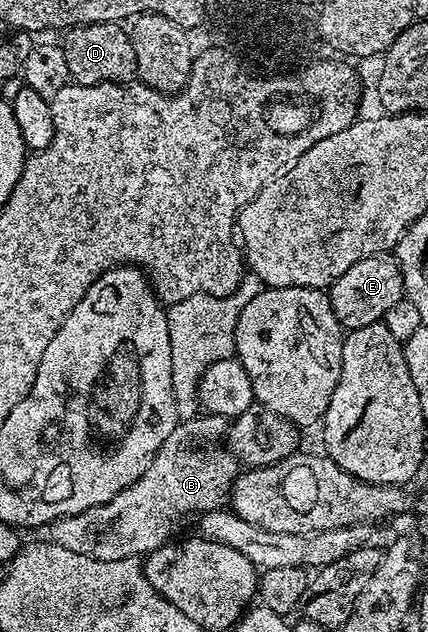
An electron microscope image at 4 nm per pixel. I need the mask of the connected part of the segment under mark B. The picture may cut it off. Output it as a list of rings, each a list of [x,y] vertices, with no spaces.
[[[205,418],[202,419],[190,419],[187,421],[187,423],[182,423],[182,421],[175,422],[174,428],[170,433],[168,433],[166,439],[163,440],[163,442],[159,445],[158,451],[155,452],[153,459],[151,459],[150,462],[146,464],[146,468],[144,468],[138,479],[129,483],[127,487],[113,495],[111,499],[106,503],[101,503],[95,507],[90,507],[86,511],[81,511],[78,515],[65,515],[65,517],[62,519],[54,519],[50,523],[45,523],[45,525],[42,527],[37,528],[37,538],[44,543],[64,545],[64,549],[72,549],[72,553],[80,553],[84,557],[92,557],[93,559],[99,559],[100,561],[120,561],[121,559],[133,560],[135,558],[134,555],[145,557],[149,555],[151,551],[154,551],[162,544],[165,544],[167,540],[171,538],[170,530],[172,530],[173,527],[181,521],[182,515],[192,514],[191,516],[193,516],[195,513],[215,510],[215,508],[221,504],[218,503],[221,501],[221,499],[223,502],[224,494],[228,489],[228,479],[226,483],[226,455],[228,459],[228,451],[227,448],[223,446],[223,444],[223,448],[220,444],[218,444],[217,429],[214,428],[212,424],[205,423],[205,421],[210,421],[207,421]]]

